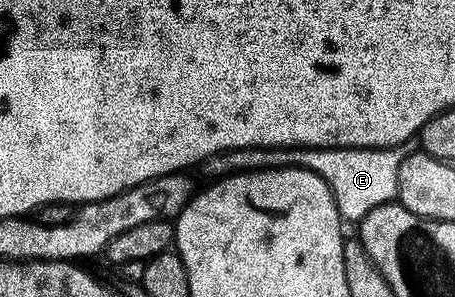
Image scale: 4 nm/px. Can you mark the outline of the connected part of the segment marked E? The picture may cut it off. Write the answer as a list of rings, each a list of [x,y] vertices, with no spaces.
[[[279,146],[277,148],[247,148],[246,150],[225,150],[220,154],[223,162],[221,174],[247,174],[250,170],[288,170],[300,168],[315,172],[331,188],[335,196],[335,204],[339,208],[342,219],[346,223],[360,224],[365,217],[375,208],[387,206],[398,201],[397,189],[399,188],[399,172],[403,168],[407,157],[404,149],[395,150],[306,150],[291,146]]]

